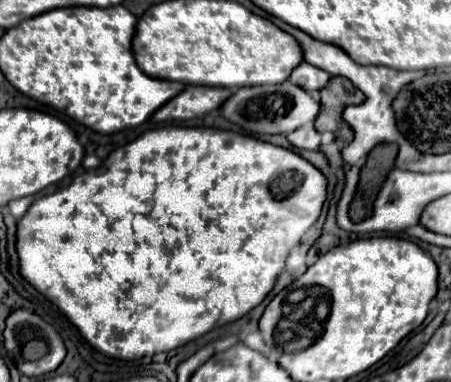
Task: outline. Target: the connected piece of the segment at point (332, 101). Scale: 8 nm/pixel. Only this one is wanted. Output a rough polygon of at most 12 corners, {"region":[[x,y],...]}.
{"region":[[345,77],[321,89],[321,113],[315,129],[353,139],[343,121],[347,105],[365,95]]}

